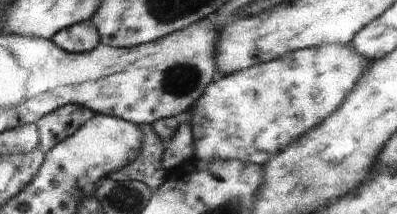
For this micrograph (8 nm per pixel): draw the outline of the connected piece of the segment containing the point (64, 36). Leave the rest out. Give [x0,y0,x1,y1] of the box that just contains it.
[51,20,100,53]

